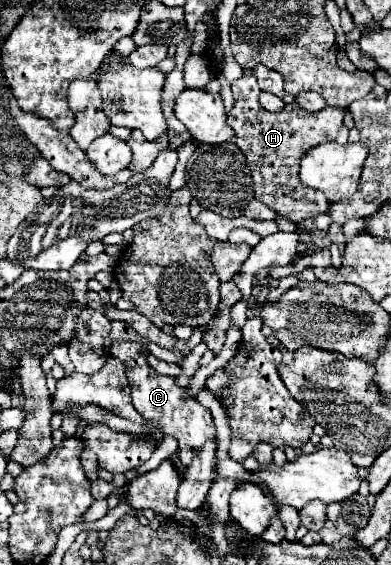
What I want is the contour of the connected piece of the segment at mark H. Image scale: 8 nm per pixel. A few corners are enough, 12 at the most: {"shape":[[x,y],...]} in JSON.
{"shape":[[258,81],[232,83],[228,125],[254,197],[298,223],[328,211],[296,163],[334,141],[344,109],[273,113]]}

